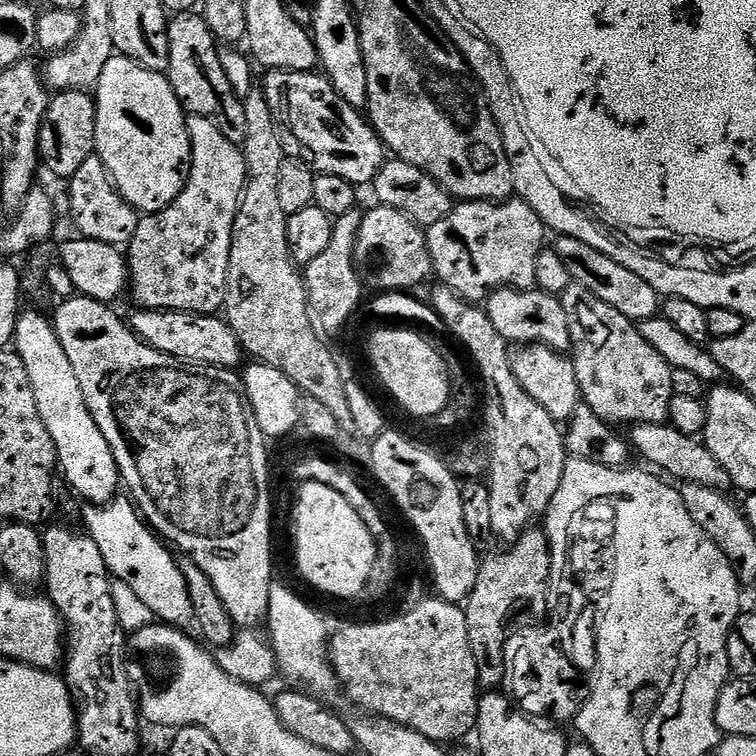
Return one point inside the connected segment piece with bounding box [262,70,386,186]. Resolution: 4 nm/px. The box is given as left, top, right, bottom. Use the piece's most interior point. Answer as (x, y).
(341, 142)

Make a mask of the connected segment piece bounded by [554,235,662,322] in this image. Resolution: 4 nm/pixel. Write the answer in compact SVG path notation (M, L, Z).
M557 235L555 239L554 247L558 258L562 258L566 270L570 270L573 284L586 286L586 290L590 290L594 298L602 298L606 306L614 306L618 314L626 314L626 318L630 318L633 322L649 320L661 311L662 297L654 290L654 286L650 286L650 282L646 282L646 278L638 278L634 270L614 262L614 258L602 254L602 250L594 250L594 246L586 246L586 242L578 238Z

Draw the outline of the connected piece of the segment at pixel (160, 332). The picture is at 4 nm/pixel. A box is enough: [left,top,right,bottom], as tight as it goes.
[130,308,241,370]

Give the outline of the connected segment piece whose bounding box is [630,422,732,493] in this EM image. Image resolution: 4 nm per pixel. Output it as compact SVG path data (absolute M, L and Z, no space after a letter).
M667 422L662 424L638 424L631 429L631 432L630 444L635 455L637 452L646 463L653 464L653 466L648 465L653 469L661 468L661 470L656 470L663 473L665 477L685 484L710 486L723 493L727 493L732 488L730 474L726 474L726 470L722 470L718 458L714 458L714 454L710 454L710 450L704 445L703 439L682 434L682 430L678 430Z

